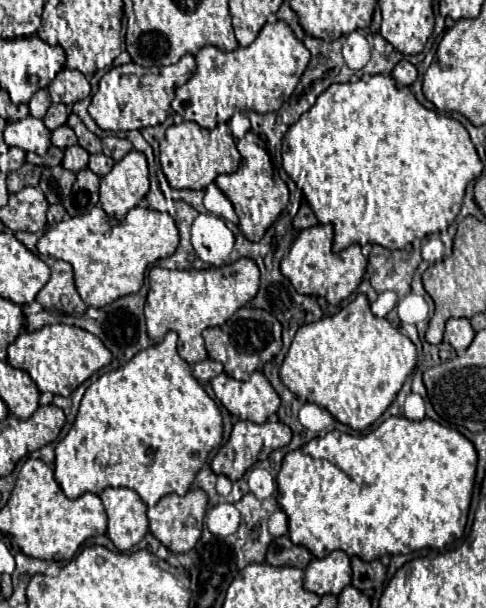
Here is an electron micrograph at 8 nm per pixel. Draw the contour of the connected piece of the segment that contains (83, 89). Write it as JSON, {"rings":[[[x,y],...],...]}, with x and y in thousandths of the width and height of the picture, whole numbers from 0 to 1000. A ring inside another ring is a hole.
{"rings":[[[128,113],[115,130],[132,140],[132,153],[119,158],[105,153],[109,169],[156,169],[165,163],[177,163],[185,156],[185,137],[181,130],[165,120],[165,117],[152,117],[152,113]]]}

